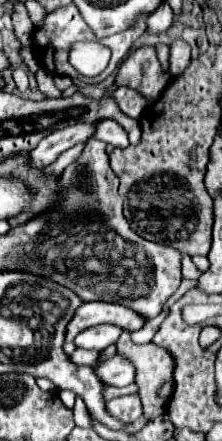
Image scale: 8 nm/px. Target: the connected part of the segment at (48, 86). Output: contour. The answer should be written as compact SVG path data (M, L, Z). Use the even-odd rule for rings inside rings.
M39 68L35 78L38 89L45 95L46 98L58 99L62 97L62 91L56 88L53 82L53 75L47 70L44 68Z

